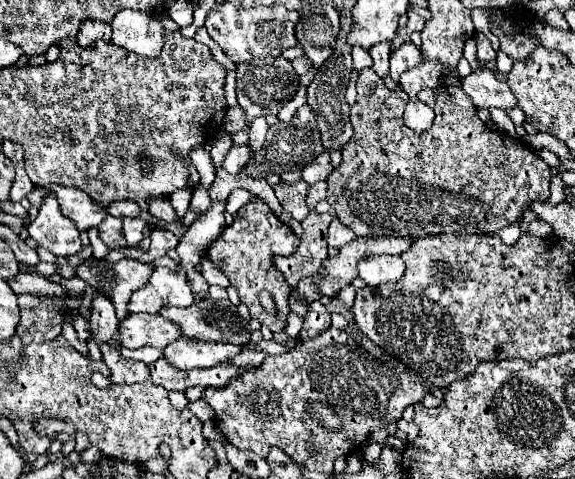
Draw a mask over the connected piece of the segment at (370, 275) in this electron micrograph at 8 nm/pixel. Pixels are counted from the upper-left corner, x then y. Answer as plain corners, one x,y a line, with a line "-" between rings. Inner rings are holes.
373,255
359,263
359,277
367,285
381,285
399,281
405,273
403,259
397,255

